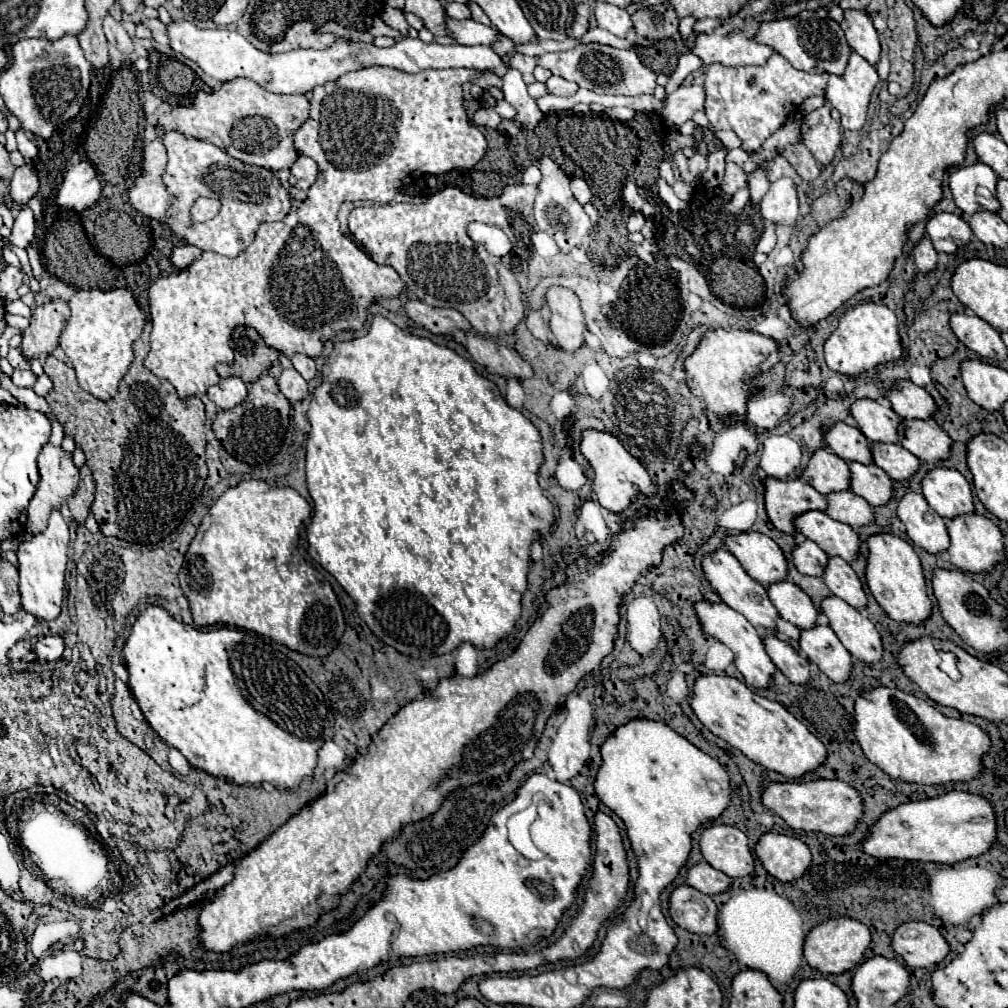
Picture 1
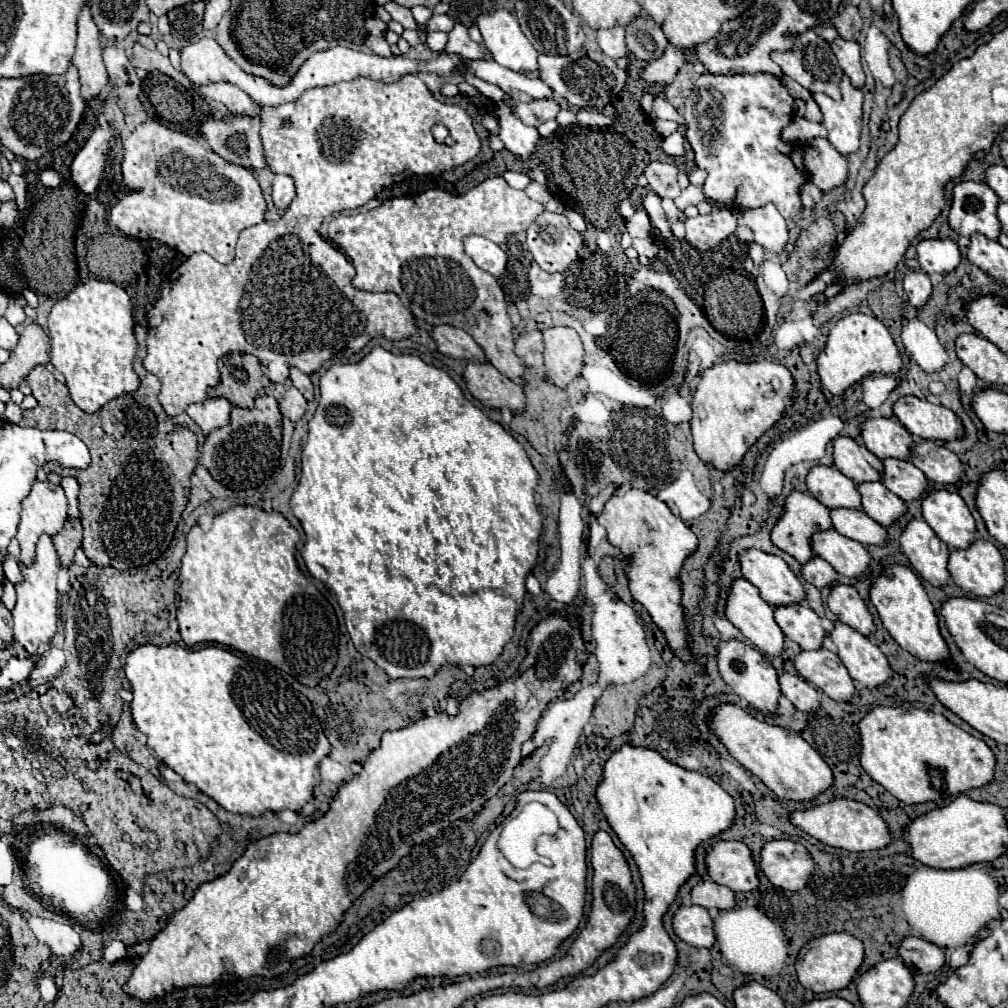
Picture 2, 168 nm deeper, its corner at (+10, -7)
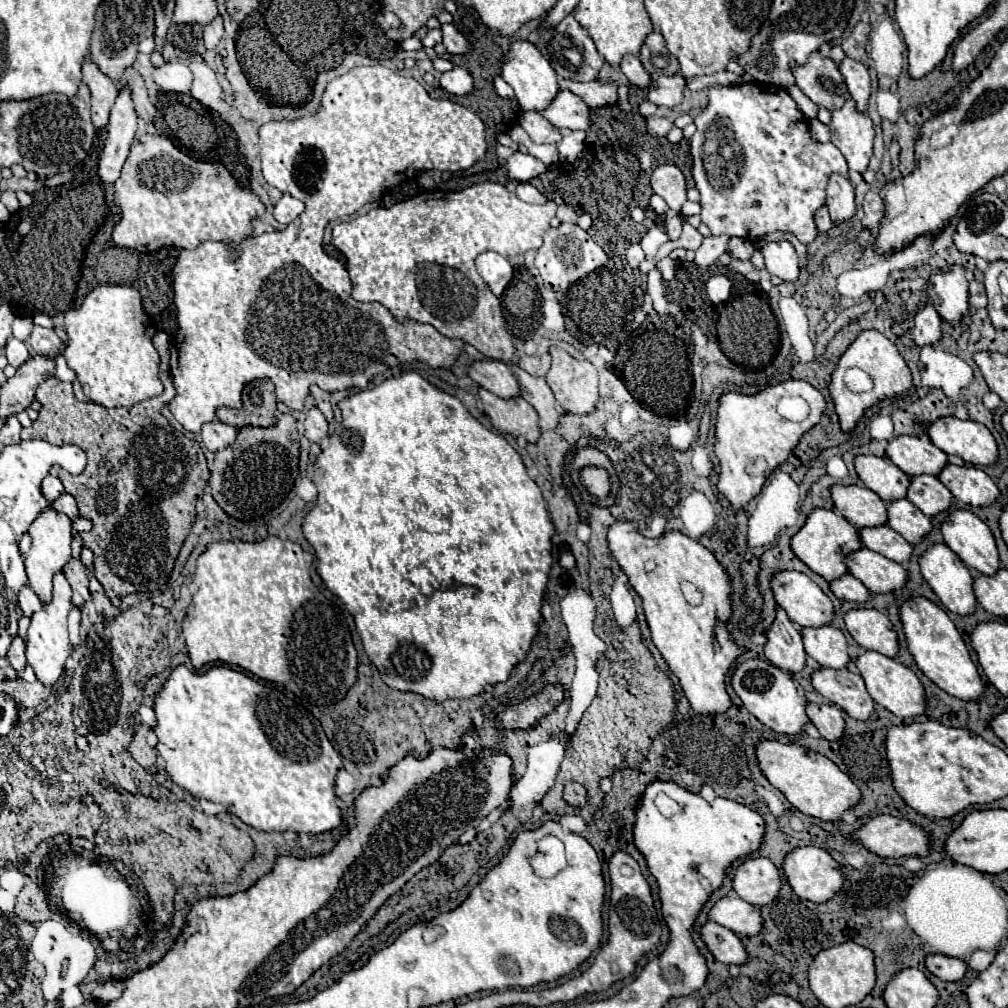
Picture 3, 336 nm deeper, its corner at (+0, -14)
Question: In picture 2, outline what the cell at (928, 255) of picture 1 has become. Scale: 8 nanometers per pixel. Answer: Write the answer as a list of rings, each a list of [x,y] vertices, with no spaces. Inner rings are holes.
[[[907,271],[905,275],[905,295],[913,307],[923,307],[931,295],[931,281],[925,271]]]

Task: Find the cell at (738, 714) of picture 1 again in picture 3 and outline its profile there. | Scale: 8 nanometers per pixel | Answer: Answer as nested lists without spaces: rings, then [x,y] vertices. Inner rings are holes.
[[[761,740],[757,744],[757,758],[767,780],[785,794],[785,798],[803,814],[815,816],[821,820],[843,820],[847,810],[853,810],[859,804],[859,788],[853,780],[841,772],[829,758],[813,754],[811,750],[797,744],[781,744],[777,740]]]

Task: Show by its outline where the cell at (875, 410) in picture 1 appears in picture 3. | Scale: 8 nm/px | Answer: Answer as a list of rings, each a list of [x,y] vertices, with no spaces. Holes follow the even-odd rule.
[[[899,436],[891,440],[887,446],[887,458],[907,476],[939,476],[943,466],[947,466],[947,454],[921,436]]]

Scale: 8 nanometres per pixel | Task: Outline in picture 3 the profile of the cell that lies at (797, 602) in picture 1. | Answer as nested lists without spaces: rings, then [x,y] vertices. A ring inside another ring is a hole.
[[[821,626],[821,628],[803,628],[801,632],[805,650],[811,658],[815,658],[823,668],[843,670],[849,664],[847,652],[847,638],[835,626]]]

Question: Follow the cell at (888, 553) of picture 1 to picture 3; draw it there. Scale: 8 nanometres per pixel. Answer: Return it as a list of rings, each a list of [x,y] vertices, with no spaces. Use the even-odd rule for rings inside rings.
[[[911,598],[901,606],[901,622],[907,646],[915,662],[931,682],[963,702],[977,702],[983,696],[985,686],[977,672],[977,666],[973,664],[961,634],[957,632],[945,610],[941,610],[927,598]]]

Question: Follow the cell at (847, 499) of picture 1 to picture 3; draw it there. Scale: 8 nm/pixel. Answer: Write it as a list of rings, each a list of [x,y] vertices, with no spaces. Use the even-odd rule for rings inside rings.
[[[879,526],[879,528],[863,528],[859,530],[861,542],[865,548],[883,554],[885,558],[905,564],[911,558],[913,546],[895,530],[891,530],[889,526]]]

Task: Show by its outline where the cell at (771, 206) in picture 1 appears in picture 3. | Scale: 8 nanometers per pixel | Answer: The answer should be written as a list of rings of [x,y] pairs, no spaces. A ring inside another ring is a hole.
[[[769,242],[761,248],[765,258],[765,268],[769,274],[779,276],[785,282],[797,282],[799,278],[799,258],[795,254],[795,248],[787,242]]]

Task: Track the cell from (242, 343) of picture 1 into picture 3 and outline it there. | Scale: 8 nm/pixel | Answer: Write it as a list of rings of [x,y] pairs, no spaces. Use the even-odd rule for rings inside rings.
[[[255,380],[243,390],[241,408],[223,408],[219,410],[219,420],[223,424],[243,428],[243,426],[261,426],[269,428],[275,424],[275,386],[271,380]]]

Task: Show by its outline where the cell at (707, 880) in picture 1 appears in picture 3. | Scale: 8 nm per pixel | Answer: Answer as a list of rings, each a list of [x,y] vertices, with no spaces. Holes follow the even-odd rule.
[[[739,896],[721,898],[709,912],[709,918],[739,936],[755,936],[763,930],[761,910]]]

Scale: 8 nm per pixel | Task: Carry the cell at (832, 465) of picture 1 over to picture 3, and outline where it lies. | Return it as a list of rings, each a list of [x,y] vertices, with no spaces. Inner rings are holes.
[[[833,486],[835,512],[845,516],[857,530],[887,524],[887,504],[865,486]]]

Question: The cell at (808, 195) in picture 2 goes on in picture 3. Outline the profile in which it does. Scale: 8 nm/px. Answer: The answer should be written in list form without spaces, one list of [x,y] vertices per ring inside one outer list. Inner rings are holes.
[[[825,206],[817,210],[817,214],[815,214],[815,224],[817,224],[817,232],[819,232],[819,234],[831,230],[833,224],[831,224],[831,218],[829,218],[829,212],[827,212]]]

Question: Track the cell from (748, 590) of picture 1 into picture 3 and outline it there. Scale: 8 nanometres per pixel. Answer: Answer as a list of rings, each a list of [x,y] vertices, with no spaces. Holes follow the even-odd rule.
[[[777,608],[775,622],[765,636],[765,658],[773,666],[787,672],[801,672],[805,668],[807,652],[803,648],[803,638],[783,608]]]

